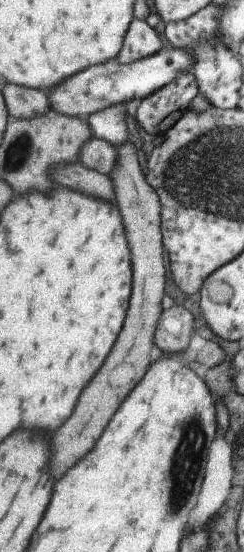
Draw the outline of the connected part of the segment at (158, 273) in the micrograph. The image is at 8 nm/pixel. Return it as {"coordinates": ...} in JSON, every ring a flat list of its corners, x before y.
{"coordinates":[[126,141,117,148,117,163,112,172,112,182,116,192,116,202,122,206,122,216,126,218,126,230,130,230,130,246,134,246,134,302,130,302,130,314,126,318,126,330,114,346,114,354,106,360,106,366,94,376,94,382,86,386,78,410,72,418,58,430,58,454,54,454,54,474,64,476,80,458,84,458,102,436,104,428,126,400,126,396,138,386,144,378,148,366,152,364,152,350,159,317,163,312,162,300,166,294,166,260,164,260,164,243,162,222,162,201,156,189,148,182,138,160,138,148,134,142]]}

